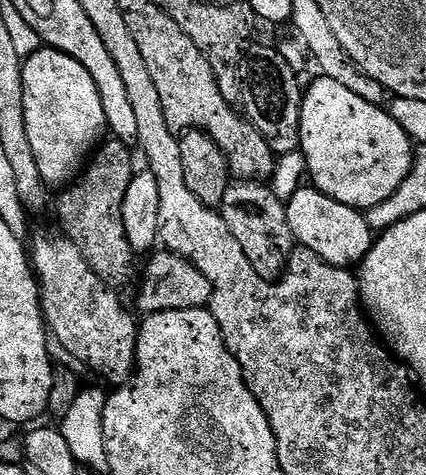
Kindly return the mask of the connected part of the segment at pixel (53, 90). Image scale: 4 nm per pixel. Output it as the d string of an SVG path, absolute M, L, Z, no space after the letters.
M40 48L24 59L24 106L30 147L34 147L34 159L38 159L44 184L71 185L106 137L106 115L90 71L62 51Z

